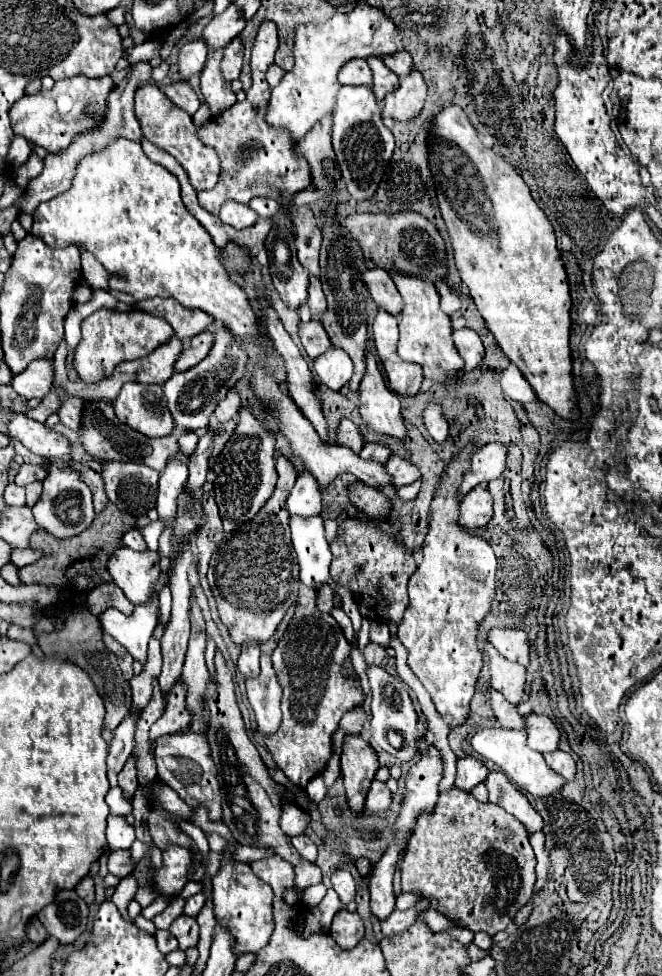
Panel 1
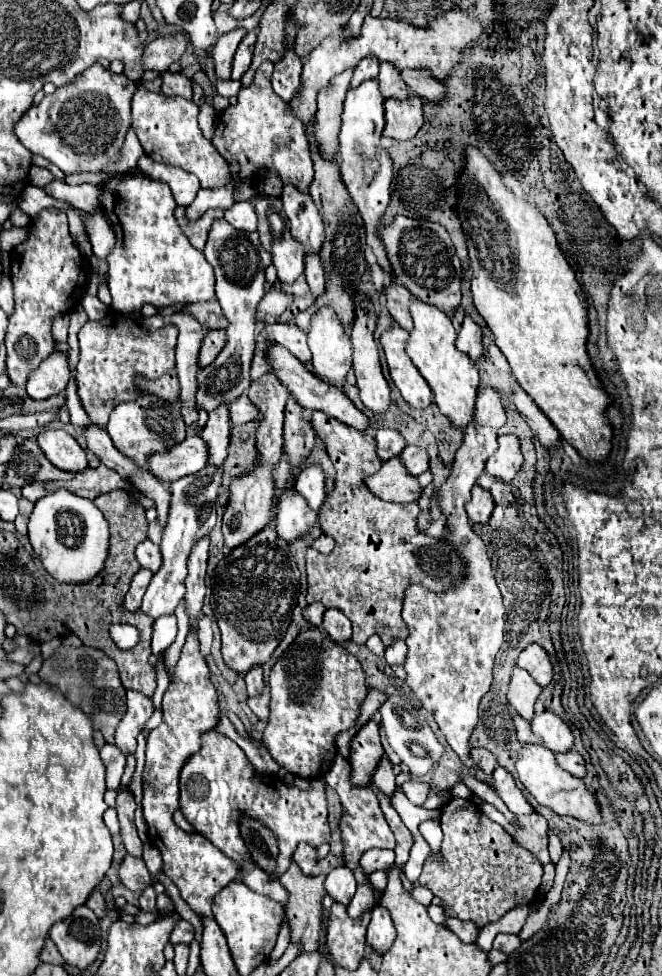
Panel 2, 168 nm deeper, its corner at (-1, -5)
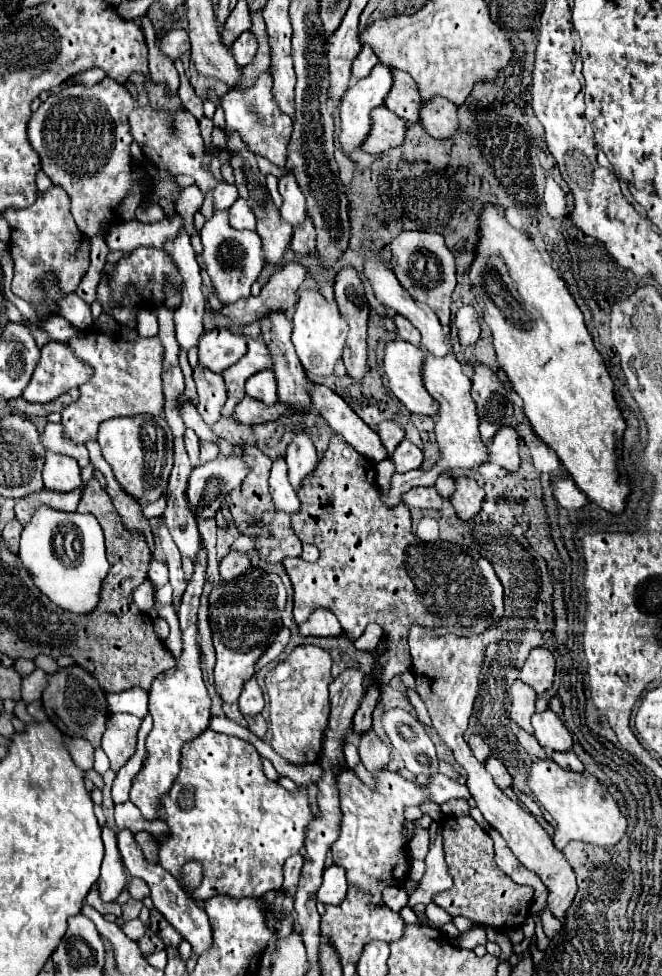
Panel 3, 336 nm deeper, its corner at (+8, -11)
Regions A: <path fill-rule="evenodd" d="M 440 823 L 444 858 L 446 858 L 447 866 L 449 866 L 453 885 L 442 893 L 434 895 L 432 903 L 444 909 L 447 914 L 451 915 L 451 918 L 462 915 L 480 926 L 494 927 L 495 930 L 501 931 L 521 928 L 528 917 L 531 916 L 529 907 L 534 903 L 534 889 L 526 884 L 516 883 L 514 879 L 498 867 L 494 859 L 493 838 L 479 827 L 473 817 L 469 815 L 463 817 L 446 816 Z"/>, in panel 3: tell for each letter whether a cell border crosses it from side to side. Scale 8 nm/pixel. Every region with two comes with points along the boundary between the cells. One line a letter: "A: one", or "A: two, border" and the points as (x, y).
A: one

